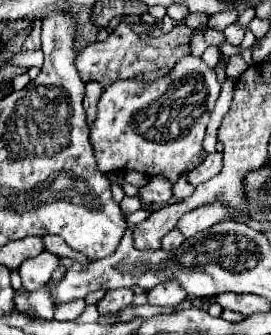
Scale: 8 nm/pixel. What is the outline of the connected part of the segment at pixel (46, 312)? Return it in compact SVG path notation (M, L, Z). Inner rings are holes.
M50 285L43 286L33 292L16 291L16 307L20 307L20 311L34 311L44 319L52 319L54 303L50 299L49 291Z

